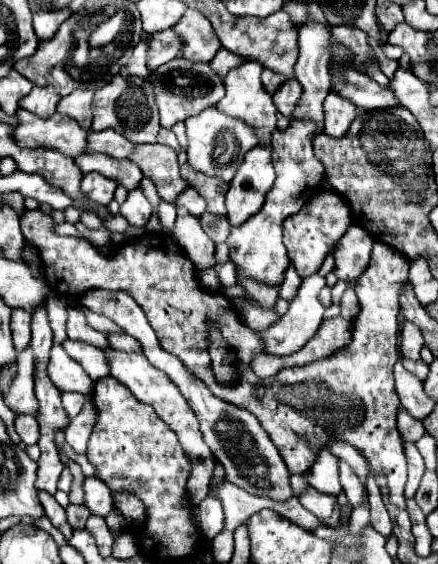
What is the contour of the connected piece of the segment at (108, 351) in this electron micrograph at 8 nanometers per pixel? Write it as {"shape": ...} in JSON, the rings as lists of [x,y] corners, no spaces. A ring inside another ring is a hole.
{"shape":[[[104,347],[102,351],[108,359],[110,375],[116,377],[122,385],[126,385],[134,393],[134,397],[138,397],[142,403],[150,403],[156,409],[156,413],[178,433],[178,439],[180,439],[184,451],[188,453],[188,457],[192,457],[192,473],[188,479],[190,501],[192,501],[192,505],[200,505],[200,501],[208,495],[208,477],[212,477],[212,469],[216,467],[216,461],[214,461],[212,451],[208,449],[208,445],[202,439],[196,415],[192,413],[190,407],[186,407],[186,401],[184,401],[182,393],[176,389],[176,385],[164,373],[160,373],[160,369],[150,365],[150,361],[144,357],[144,353],[124,353],[114,347]]]}

